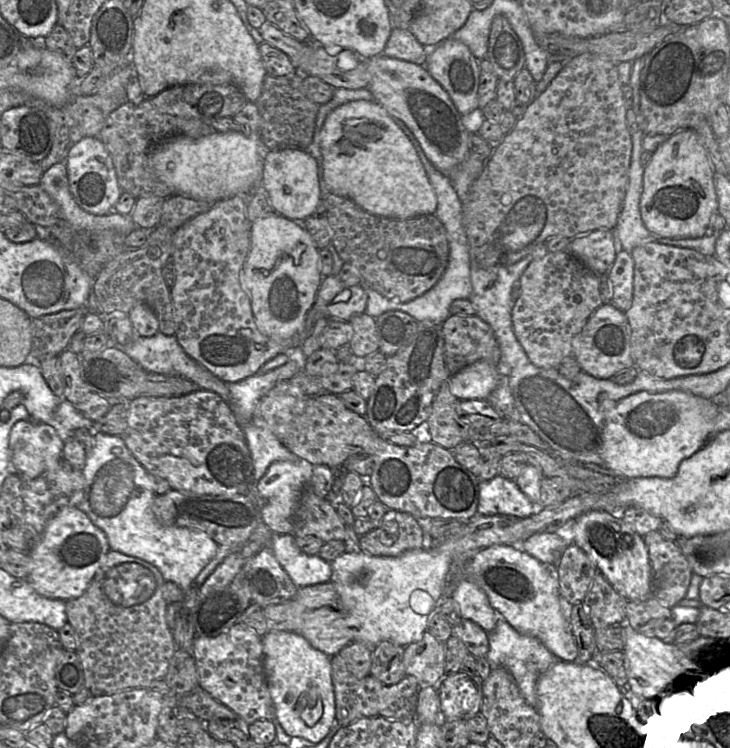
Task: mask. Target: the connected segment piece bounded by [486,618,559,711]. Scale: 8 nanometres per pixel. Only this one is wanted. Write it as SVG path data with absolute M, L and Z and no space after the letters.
M500 618L495 628L489 632L488 641L489 651L486 659L492 670L500 667L506 669L513 676L526 702L538 711L538 678L559 660L540 640L518 632L503 618Z

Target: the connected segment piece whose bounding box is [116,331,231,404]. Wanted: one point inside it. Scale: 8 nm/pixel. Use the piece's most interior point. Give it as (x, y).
(160, 353)

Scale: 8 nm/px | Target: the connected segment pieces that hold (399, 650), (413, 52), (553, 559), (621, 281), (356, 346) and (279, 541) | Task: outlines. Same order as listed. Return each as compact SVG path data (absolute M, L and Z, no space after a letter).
M382 641L371 653L370 675L390 686L400 682L405 676L404 647L389 641Z
M393 28L383 49L384 56L424 65L427 51L409 29Z
M537 533L522 542L525 551L547 566L557 566L567 548L565 540L557 533Z
M617 249L607 277L611 288L611 304L624 313L632 304L633 273L634 262L631 254L623 249Z
M366 312L350 319L352 335L349 346L354 356L365 358L379 350L379 337L375 318Z
M260 517L260 523L249 541L271 548L278 563L298 588L329 582L332 577L331 563L318 555L303 553L295 544L294 538L291 534L271 532Z

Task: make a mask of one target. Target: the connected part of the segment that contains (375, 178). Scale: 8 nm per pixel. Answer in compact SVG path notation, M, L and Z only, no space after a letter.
M356 100L332 110L321 129L323 178L330 193L346 197L368 213L393 219L434 214L435 192L415 148L393 118L376 102Z

